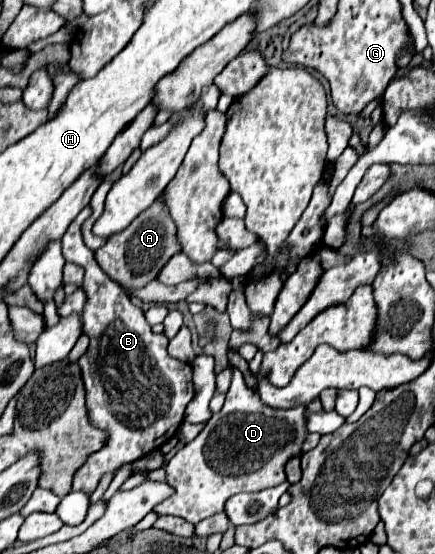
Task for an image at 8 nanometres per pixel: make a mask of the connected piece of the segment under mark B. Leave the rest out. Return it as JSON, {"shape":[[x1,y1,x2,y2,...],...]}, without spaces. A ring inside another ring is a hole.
{"shape":[[84,207,62,237,64,259,84,267,82,291,86,293,86,309,82,311,82,323,84,333,90,337,90,347,78,363,82,367,82,379,86,385,90,423,110,433,110,439,102,447,102,451,90,455,82,469,78,469,78,473,74,475,72,489,84,493,92,493,104,473,114,471,120,465,138,461,164,445,156,443,160,437,166,435,166,441,172,439,184,421,186,405,194,397,190,363,182,363,168,355,166,335,152,333,142,309,132,305,122,287,106,273,102,273,94,253,86,247,80,225,90,215,92,209],[132,379,140,385,128,385,128,381]]}

